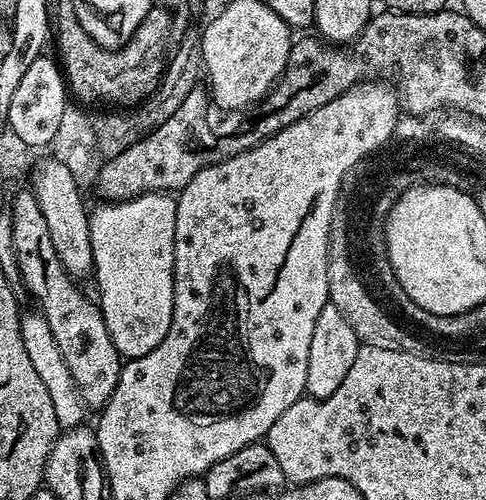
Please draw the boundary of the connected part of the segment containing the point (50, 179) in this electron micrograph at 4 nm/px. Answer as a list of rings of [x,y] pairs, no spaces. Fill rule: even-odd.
[[[50,157],[41,159],[35,171],[33,166],[29,189],[37,196],[37,204],[41,204],[41,212],[49,227],[49,237],[53,239],[53,248],[57,251],[57,260],[61,260],[65,272],[71,274],[72,278],[83,280],[86,274],[88,277],[95,269],[93,244],[87,227],[89,210],[83,207],[83,190],[74,180],[72,167],[66,161],[58,162],[58,157]]]

